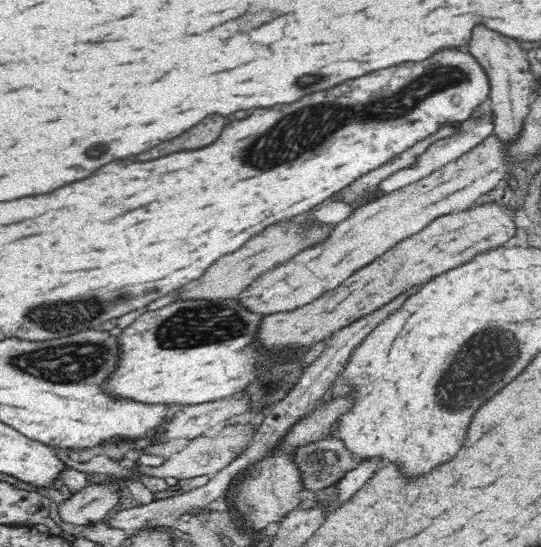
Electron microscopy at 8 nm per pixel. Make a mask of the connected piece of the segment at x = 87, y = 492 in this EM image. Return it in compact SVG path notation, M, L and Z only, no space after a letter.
M91 484L89 486L84 486L70 498L61 502L57 507L58 517L64 521L64 523L70 523L70 525L88 526L108 518L110 516L110 508L113 508L118 501L120 501L119 489L114 491L110 486Z

